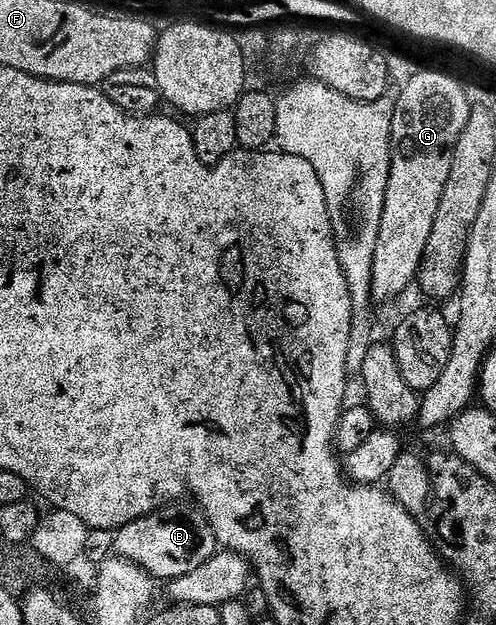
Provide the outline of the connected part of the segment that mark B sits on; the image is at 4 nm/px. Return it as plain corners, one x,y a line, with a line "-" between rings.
165,505
152,512
151,515
143,515
141,519
135,519
125,527
119,528
115,532
116,547
119,558
129,559
134,565
138,565
147,575
152,576
153,580
171,581
198,569
207,559
217,554
216,539
212,536
212,531
207,527
205,516
201,514
195,506
176,507
180,505

